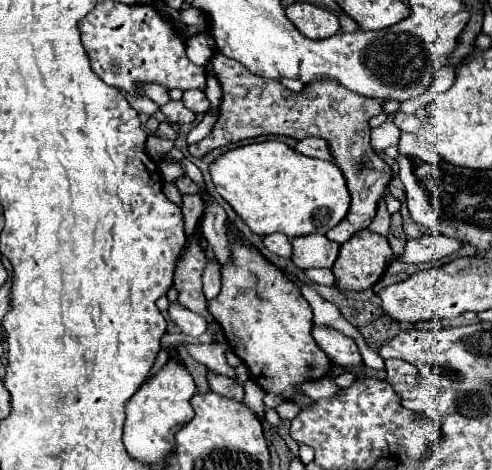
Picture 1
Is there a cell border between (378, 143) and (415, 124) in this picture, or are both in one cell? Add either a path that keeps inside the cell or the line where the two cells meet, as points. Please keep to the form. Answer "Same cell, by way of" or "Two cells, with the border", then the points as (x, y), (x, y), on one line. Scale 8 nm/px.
Two cells, with the border (397, 112), (394, 118), (394, 122), (395, 126), (397, 126), (401, 130), (401, 132)

